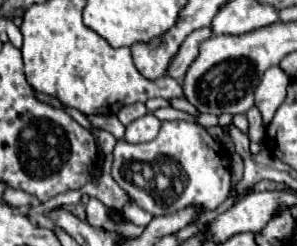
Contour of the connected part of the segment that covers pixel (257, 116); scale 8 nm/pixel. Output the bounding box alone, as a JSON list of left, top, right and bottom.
[246,106,265,142]

